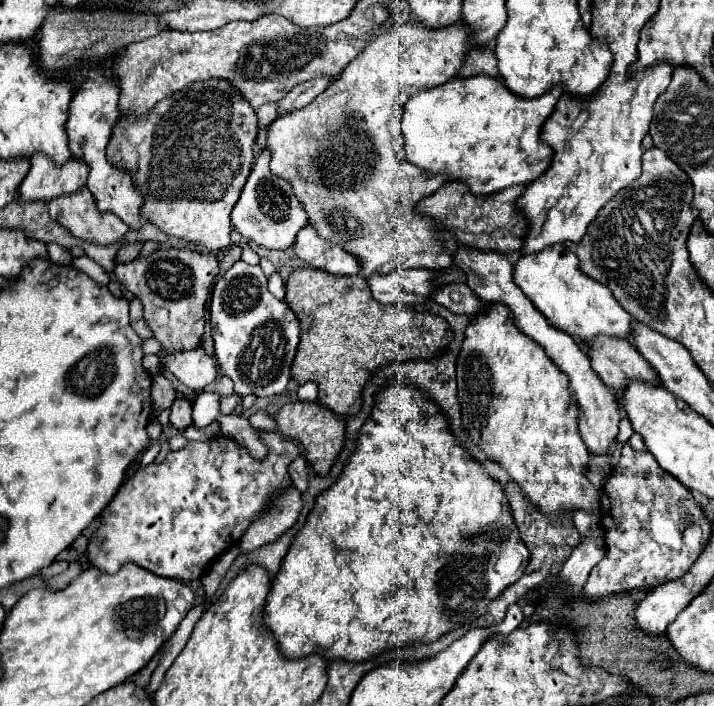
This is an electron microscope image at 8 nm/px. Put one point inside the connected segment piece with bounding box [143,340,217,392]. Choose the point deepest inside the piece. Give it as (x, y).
(194, 368)

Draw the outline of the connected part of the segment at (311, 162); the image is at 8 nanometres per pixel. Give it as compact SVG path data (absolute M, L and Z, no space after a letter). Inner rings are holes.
M405 22L371 40L365 50L347 66L339 80L319 94L311 104L277 118L267 128L267 148L271 150L271 172L287 178L295 196L309 214L309 224L319 236L339 244L359 258L365 276L373 272L389 274L395 268L443 270L453 266L457 242L449 232L439 232L435 220L417 214L415 206L447 182L443 174L429 174L415 168L405 156L405 140L401 130L403 108L419 90L439 86L459 74L465 58L477 44L467 44L467 24L451 24L447 28L423 28Z

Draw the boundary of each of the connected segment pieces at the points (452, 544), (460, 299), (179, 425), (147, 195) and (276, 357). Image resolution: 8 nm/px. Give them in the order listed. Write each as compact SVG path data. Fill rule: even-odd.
M392 379L375 394L375 404L373 404L371 416L359 430L357 448L349 456L347 464L343 466L339 480L315 498L315 506L309 512L305 526L293 538L291 548L289 548L287 556L283 558L281 570L273 578L271 592L267 596L265 624L275 634L283 656L305 658L307 654L317 652L317 654L325 656L327 660L341 658L341 660L349 660L349 662L361 662L361 660L371 658L373 654L393 648L393 646L415 644L415 642L435 642L445 632L461 628L463 624L477 620L481 614L487 612L487 606L507 586L511 586L513 582L517 582L523 576L527 562L529 562L529 550L519 536L519 530L511 516L511 506L509 506L507 494L503 492L503 488L499 488L499 482L493 480L489 476L489 472L481 464L475 462L475 458L469 454L469 450L457 442L455 434L449 430L449 420L443 416L443 412L439 412L439 408L435 408L435 404L431 404L431 400L427 400L427 396L423 396L423 392L419 392L419 388L411 383ZM515 542L517 542L517 552L521 556L527 556L527 560L523 560L517 574L501 576L495 572L495 562L507 546L515 548Z
M445 284L439 286L437 290L433 290L431 298L435 302L439 302L441 306L445 306L447 310L451 310L453 314L467 314L477 316L479 312L483 312L483 302L471 292L471 288L467 284Z
M179 396L175 400L175 404L171 406L171 426L177 428L177 430L185 430L191 424L193 424L193 420L191 420L191 404L189 404L187 398Z
M215 78L195 82L189 88L163 98L147 116L139 116L139 120L117 120L107 146L107 158L133 172L133 182L143 194L141 212L149 222L171 236L187 238L209 252L219 252L229 246L231 210L251 172L257 132L257 116L251 104L247 104L227 80Z
M237 260L215 284L211 294L211 334L215 340L215 358L221 364L223 372L233 380L235 392L239 396L273 396L281 394L291 378L291 362L299 344L299 318L285 300L275 298L267 288L267 278L261 266L251 266L243 260Z

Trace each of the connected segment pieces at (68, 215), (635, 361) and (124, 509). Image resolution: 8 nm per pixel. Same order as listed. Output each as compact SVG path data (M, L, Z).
M89 188L59 196L49 202L49 214L73 236L95 242L111 244L121 240L129 226L113 212L99 212Z
M601 336L595 344L587 344L587 356L597 376L621 396L625 384L633 380L659 384L655 370L643 360L629 340L615 340L615 336Z
M261 432L269 454L265 460L253 460L247 450L229 438L213 438L209 442L189 442L179 452L169 452L163 462L139 468L117 492L113 502L101 512L101 526L91 536L87 560L101 572L115 574L123 564L133 562L163 578L191 582L233 544L237 544L249 524L269 504L271 496L291 484L287 466L299 456L299 444L285 440L279 432Z

